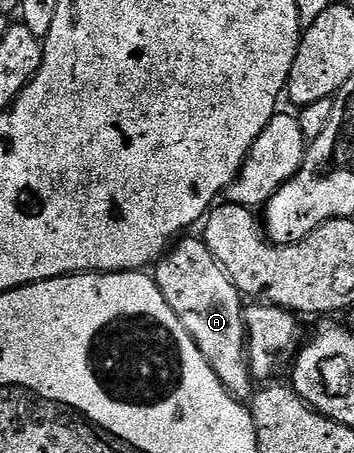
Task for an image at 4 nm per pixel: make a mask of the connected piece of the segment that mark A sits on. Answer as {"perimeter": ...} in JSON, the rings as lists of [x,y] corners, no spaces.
{"perimeter":[[[194,235],[183,236],[153,266],[154,282],[160,287],[160,295],[164,295],[168,307],[176,311],[176,319],[184,323],[184,331],[188,331],[196,347],[200,347],[200,355],[208,359],[208,367],[216,371],[220,383],[224,383],[232,396],[249,398],[255,392],[256,382],[250,373],[250,360],[246,357],[244,298],[212,251],[208,251],[205,240],[198,238],[197,241],[190,236]]]}

